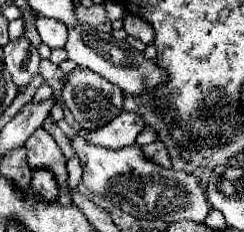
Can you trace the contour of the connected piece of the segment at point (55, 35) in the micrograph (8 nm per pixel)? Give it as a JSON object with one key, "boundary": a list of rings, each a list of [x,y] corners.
{"boundary":[[[39,16],[39,36],[43,44],[51,48],[63,48],[67,42],[67,28],[57,20]]]}

